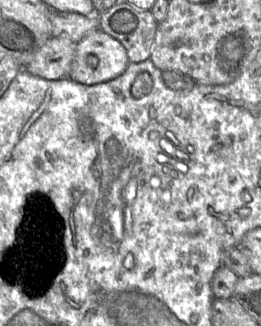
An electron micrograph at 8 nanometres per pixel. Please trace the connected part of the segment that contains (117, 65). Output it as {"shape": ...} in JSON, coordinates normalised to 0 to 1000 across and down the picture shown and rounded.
{"shape":[[[372,86],[295,132],[261,239],[360,261],[448,239],[494,193],[467,132]]]}

